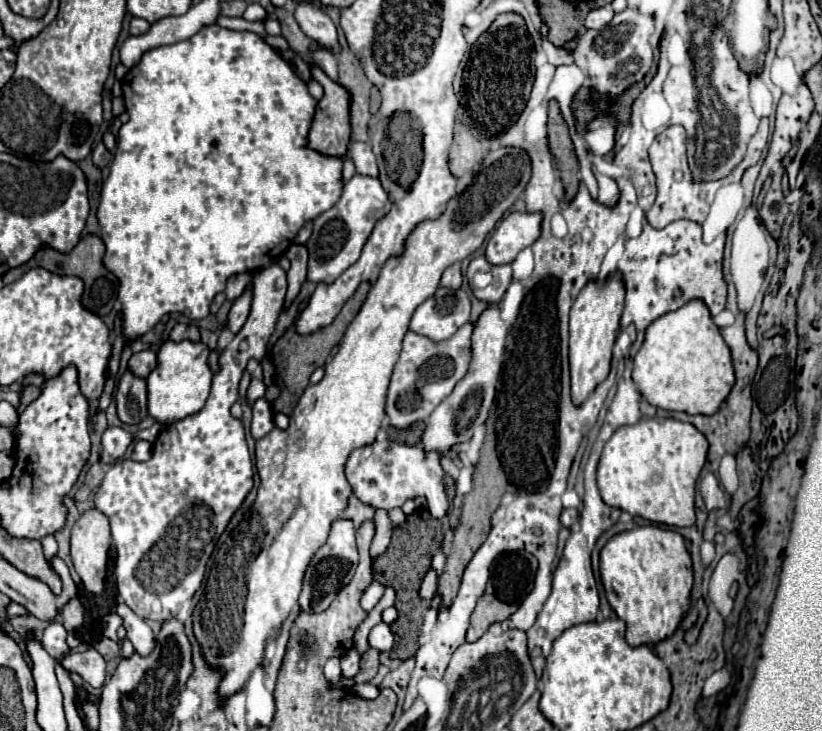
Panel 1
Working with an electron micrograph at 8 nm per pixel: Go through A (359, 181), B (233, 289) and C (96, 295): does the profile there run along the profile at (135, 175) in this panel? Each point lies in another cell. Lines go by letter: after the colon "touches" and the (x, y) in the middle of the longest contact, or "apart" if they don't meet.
A: touches (332, 205)
B: touches (235, 274)
C: touches (108, 269)

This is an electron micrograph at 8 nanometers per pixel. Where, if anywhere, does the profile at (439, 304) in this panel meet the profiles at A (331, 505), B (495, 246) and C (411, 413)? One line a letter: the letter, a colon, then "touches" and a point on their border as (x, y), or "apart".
A: touches (418, 306)
B: apart
C: touches (439, 340)

